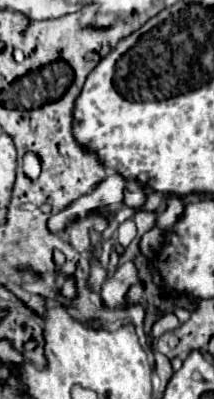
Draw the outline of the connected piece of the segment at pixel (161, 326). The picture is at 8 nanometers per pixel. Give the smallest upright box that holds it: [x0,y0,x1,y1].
[151,313,179,343]

